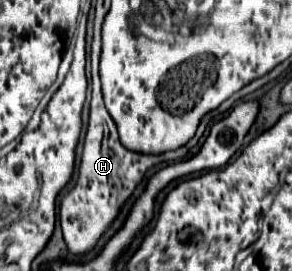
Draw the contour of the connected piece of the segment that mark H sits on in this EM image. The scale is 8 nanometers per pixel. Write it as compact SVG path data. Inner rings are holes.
M93 69L93 89L91 89L91 107L89 107L89 125L85 133L85 143L83 143L83 157L79 163L79 179L73 189L69 189L61 197L59 205L59 223L61 231L65 237L65 243L73 255L81 255L91 251L99 235L105 231L105 227L113 221L113 217L119 213L119 207L125 203L125 199L133 193L135 185L143 179L145 171L151 169L155 163L161 161L171 161L171 159L183 159L191 147L195 147L205 131L205 127L211 121L211 113L203 117L197 133L193 139L189 139L183 147L175 151L165 151L161 155L145 155L145 153L135 153L127 147L121 145L117 127L107 113L101 97L101 87L99 87L99 77L97 71Z

